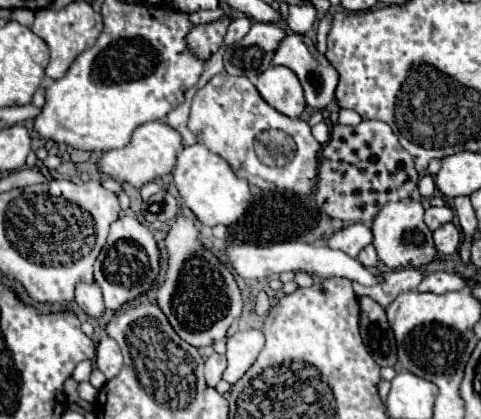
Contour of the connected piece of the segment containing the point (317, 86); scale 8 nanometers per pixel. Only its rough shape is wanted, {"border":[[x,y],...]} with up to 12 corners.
{"border":[[287,35],[275,65],[301,81],[309,107],[335,99],[339,73],[305,35]]}

